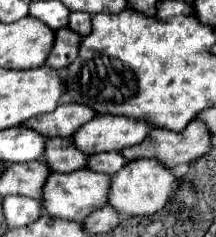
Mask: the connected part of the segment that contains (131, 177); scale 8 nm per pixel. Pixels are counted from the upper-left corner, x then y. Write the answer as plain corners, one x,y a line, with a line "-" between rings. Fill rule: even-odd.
136,159
130,161
124,169
112,175
110,185
110,205
118,209
120,215
154,215
164,209
168,199
176,193
182,179
178,179
168,167
164,167
158,159

